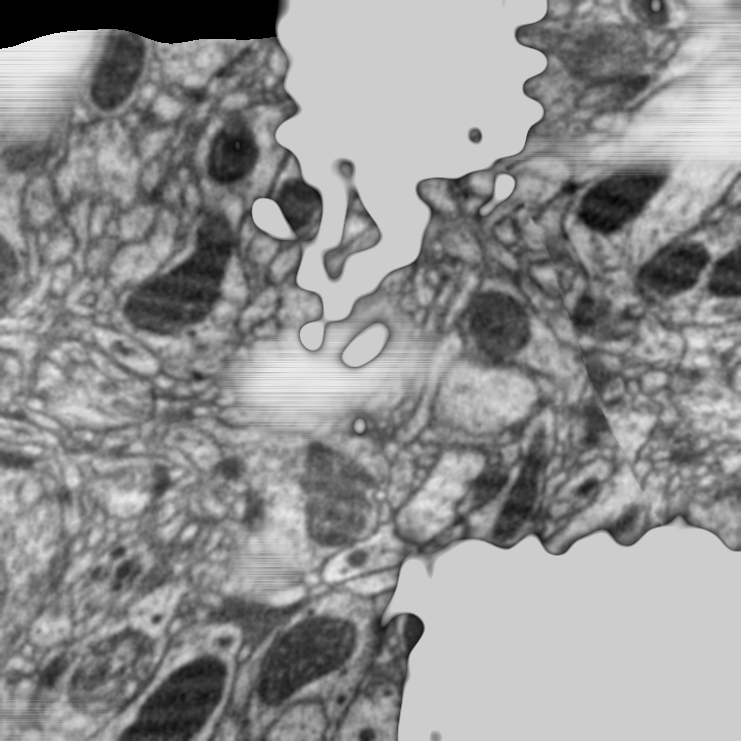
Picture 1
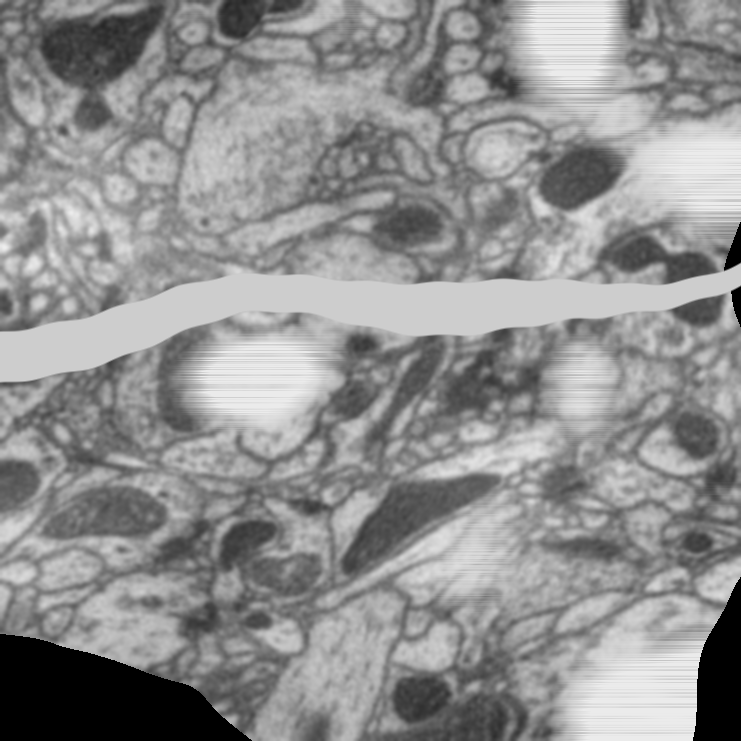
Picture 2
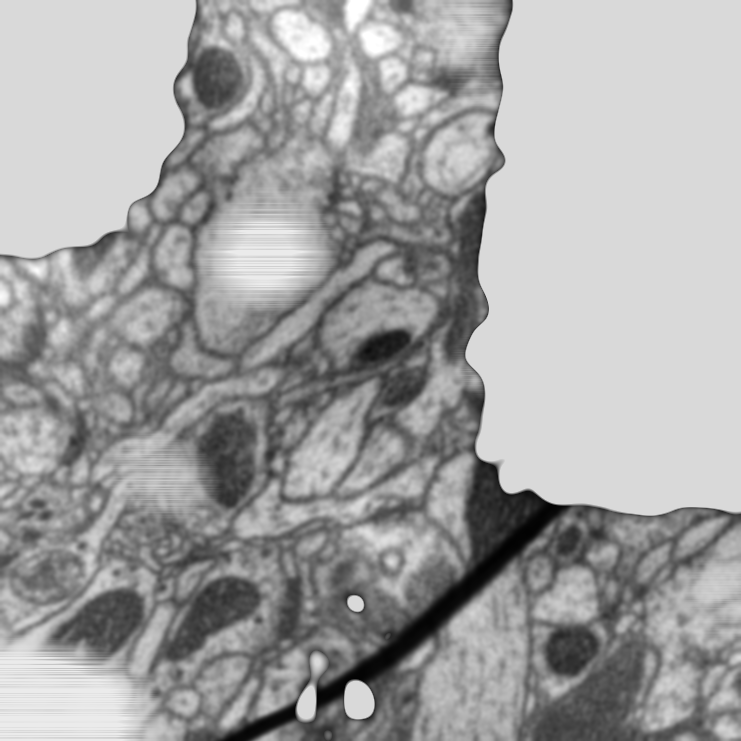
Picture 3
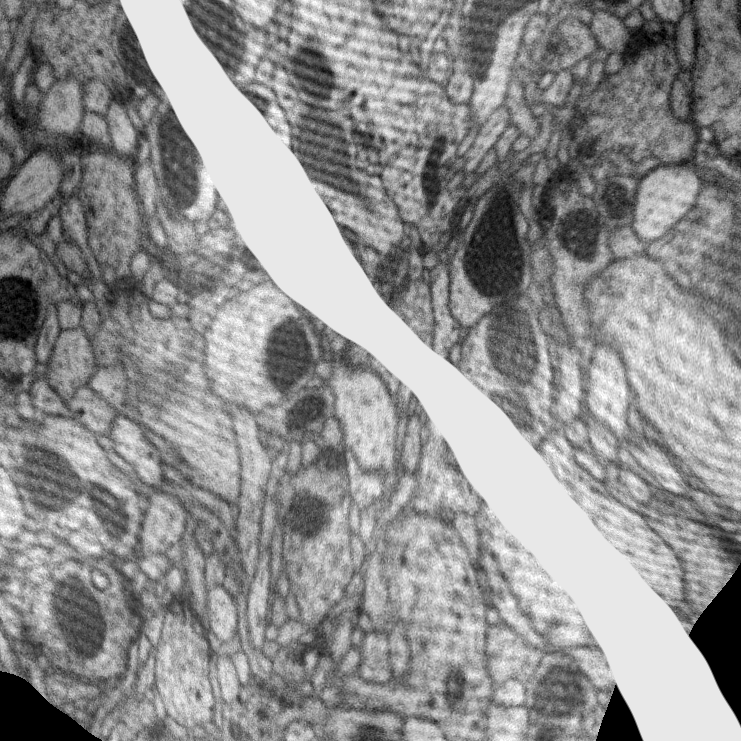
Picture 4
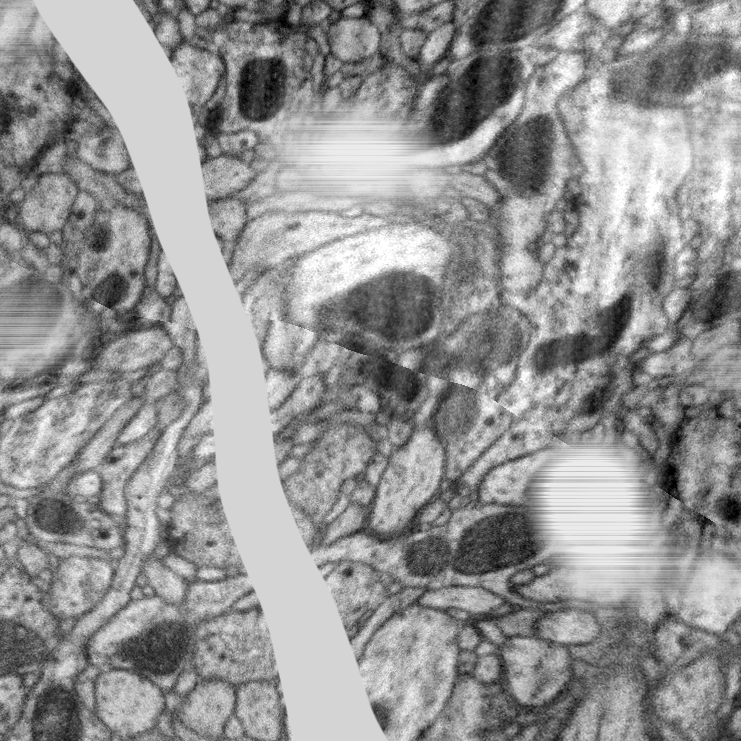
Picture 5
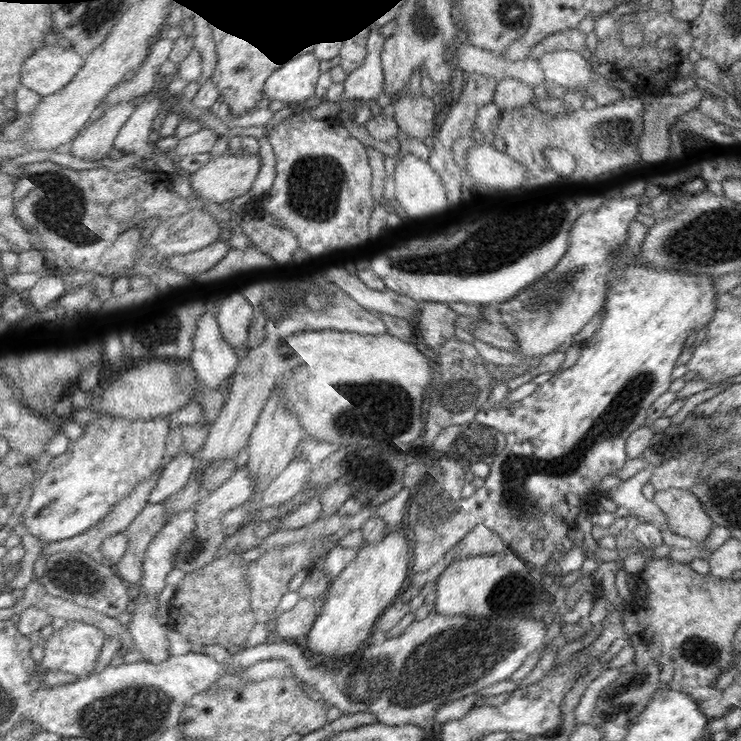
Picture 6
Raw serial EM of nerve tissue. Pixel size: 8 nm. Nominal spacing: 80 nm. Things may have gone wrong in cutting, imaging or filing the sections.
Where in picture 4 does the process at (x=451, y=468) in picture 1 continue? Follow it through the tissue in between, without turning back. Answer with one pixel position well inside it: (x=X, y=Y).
(x=368, y=421)

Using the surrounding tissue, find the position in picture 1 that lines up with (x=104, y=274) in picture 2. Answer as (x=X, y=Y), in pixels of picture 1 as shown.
(x=242, y=484)

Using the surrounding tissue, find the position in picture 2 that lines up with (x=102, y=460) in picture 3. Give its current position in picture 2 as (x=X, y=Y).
(x=58, y=267)

